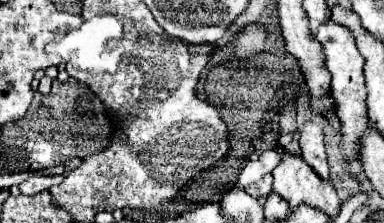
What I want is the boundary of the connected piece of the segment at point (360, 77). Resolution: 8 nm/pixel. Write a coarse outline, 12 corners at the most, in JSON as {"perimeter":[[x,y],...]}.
{"perimeter":[[324,21],[316,39],[332,73],[348,173],[362,171],[368,127],[364,57],[350,29]]}

